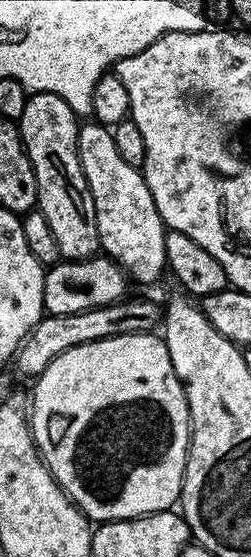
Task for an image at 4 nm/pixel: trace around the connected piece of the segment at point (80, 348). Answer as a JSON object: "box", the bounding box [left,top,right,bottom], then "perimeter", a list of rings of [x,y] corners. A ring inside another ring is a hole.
{"box":[28,333,189,523],"perimeter":[[[156,333],[128,334],[127,336],[111,336],[107,340],[95,340],[91,344],[79,344],[75,348],[67,348],[63,356],[55,356],[51,364],[38,374],[33,386],[33,406],[28,411],[29,426],[33,429],[33,442],[45,461],[45,467],[51,472],[53,479],[64,488],[69,499],[94,523],[121,522],[124,518],[141,518],[144,514],[154,514],[178,505],[181,496],[181,481],[185,475],[185,457],[189,454],[189,401],[185,399],[185,390],[175,376],[175,368],[171,364],[171,356],[167,352],[164,337]]]}

